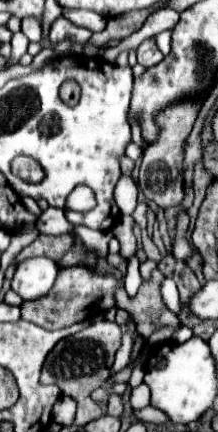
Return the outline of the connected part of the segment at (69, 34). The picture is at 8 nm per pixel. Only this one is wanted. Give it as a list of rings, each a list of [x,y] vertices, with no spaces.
[[[59,17],[53,27],[51,27],[51,33],[49,33],[49,43],[55,45],[59,41],[77,41],[77,43],[87,43],[89,37],[93,33],[89,29],[83,29],[83,27],[77,27],[73,25],[71,21],[67,21],[65,17]]]

